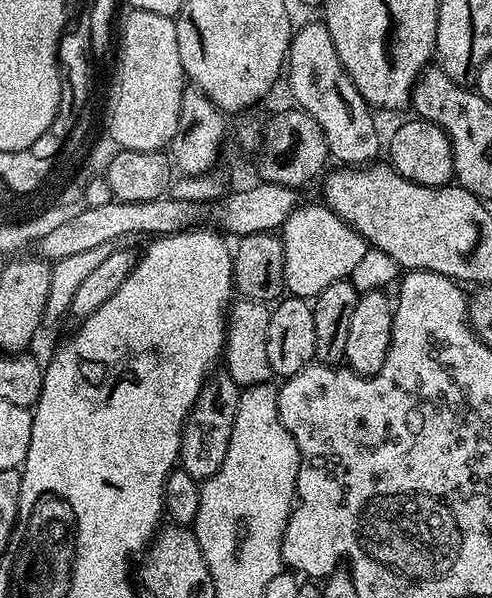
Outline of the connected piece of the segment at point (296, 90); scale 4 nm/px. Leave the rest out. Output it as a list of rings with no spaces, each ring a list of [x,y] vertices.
[[[317,20],[317,22],[308,22],[305,24],[304,27],[297,29],[295,33],[292,35],[292,42],[288,45],[288,57],[286,59],[286,78],[288,74],[288,86],[292,89],[292,98],[297,107],[299,109],[304,110],[310,116],[314,118],[321,126],[321,130],[325,136],[325,142],[328,145],[328,153],[331,155],[333,159],[335,157],[338,161],[337,163],[343,164],[345,167],[348,168],[356,168],[359,167],[361,164],[368,164],[373,161],[372,158],[375,156],[376,153],[381,153],[382,150],[382,138],[380,142],[380,134],[376,131],[376,122],[372,119],[373,111],[370,109],[368,105],[368,101],[360,95],[358,92],[358,88],[355,87],[354,83],[352,83],[351,77],[347,74],[344,70],[342,63],[339,60],[338,52],[335,51],[334,40],[331,39],[330,32],[327,30],[325,23],[323,21]]]

